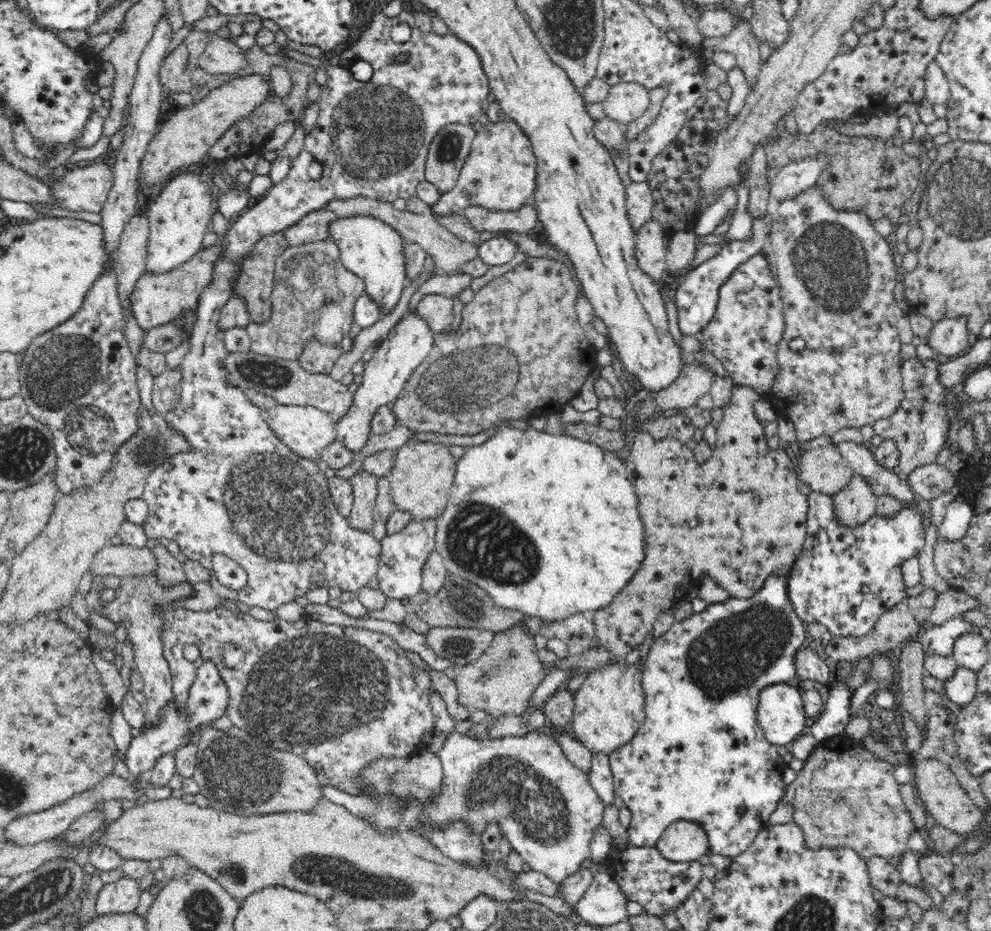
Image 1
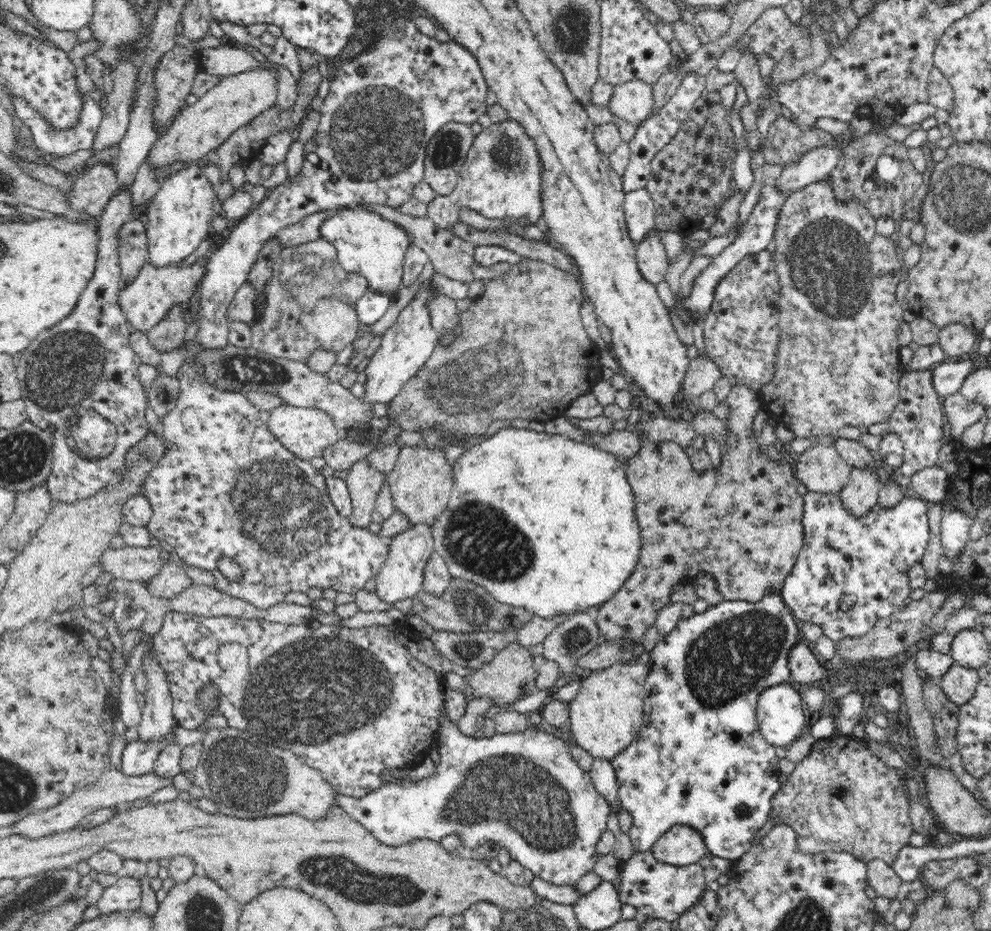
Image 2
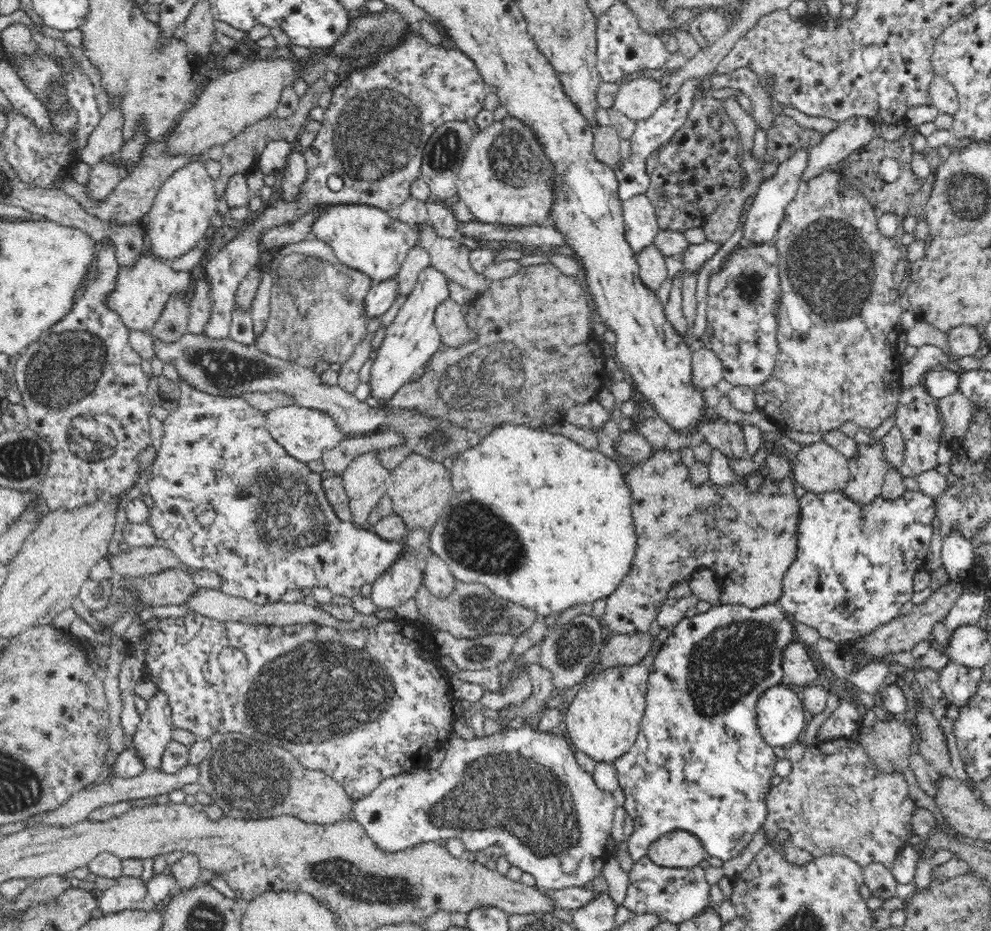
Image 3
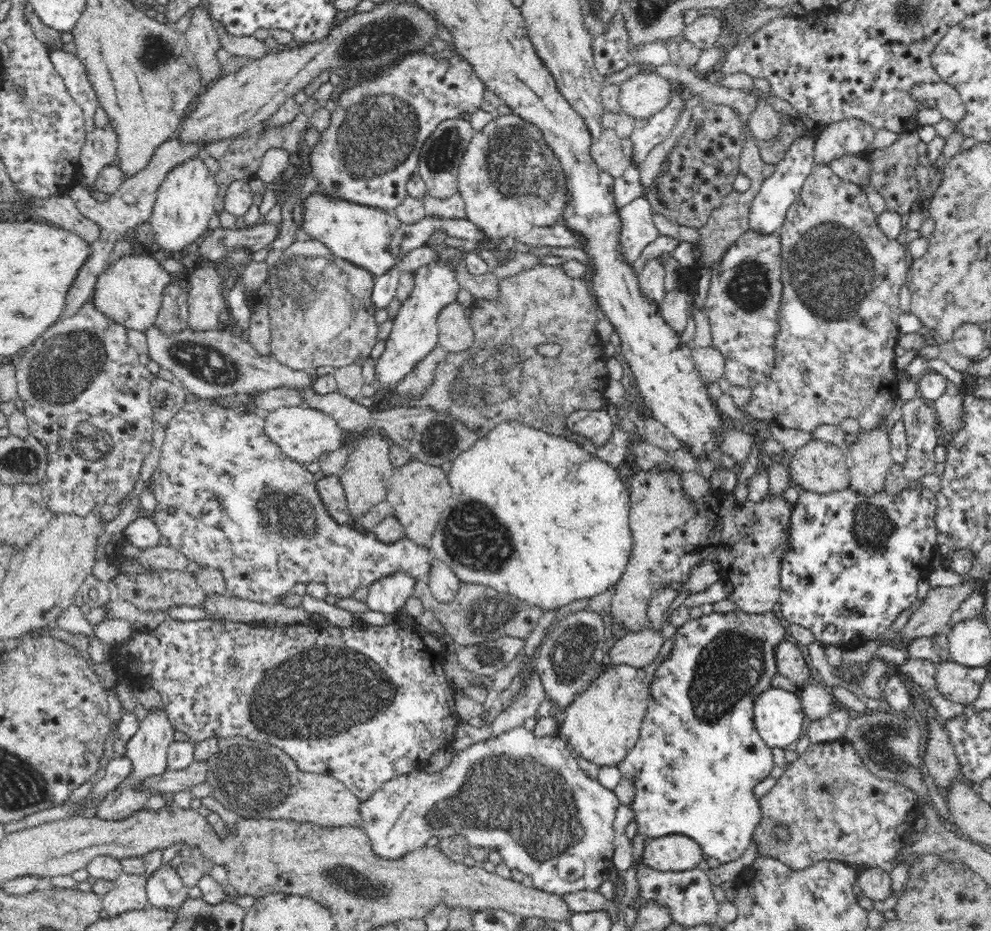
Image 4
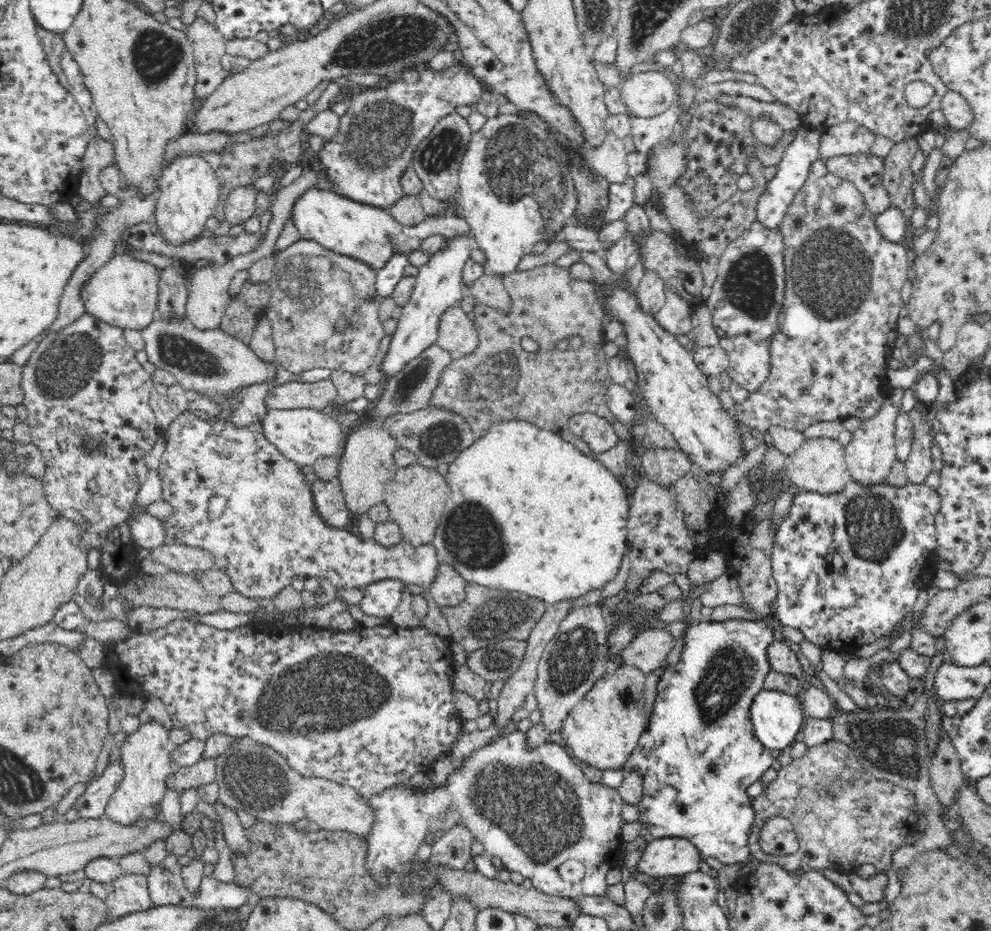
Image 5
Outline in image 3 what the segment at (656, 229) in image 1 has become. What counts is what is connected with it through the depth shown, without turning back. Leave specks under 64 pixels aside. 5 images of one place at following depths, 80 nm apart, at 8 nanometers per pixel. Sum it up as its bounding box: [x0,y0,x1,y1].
[636,244,667,293]

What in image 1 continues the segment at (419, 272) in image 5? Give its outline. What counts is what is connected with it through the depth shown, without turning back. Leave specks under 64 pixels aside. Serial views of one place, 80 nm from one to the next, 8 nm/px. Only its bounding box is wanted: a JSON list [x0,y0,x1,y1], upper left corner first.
[336,308,435,452]

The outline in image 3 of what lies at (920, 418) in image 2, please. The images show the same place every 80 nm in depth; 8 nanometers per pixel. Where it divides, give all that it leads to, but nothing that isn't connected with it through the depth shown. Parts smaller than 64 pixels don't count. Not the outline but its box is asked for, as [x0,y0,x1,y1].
[895,381,942,477]

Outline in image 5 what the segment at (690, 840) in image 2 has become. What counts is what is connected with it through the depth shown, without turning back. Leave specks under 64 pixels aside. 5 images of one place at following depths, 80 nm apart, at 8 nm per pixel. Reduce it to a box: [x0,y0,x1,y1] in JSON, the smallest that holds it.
[636,837,703,877]

